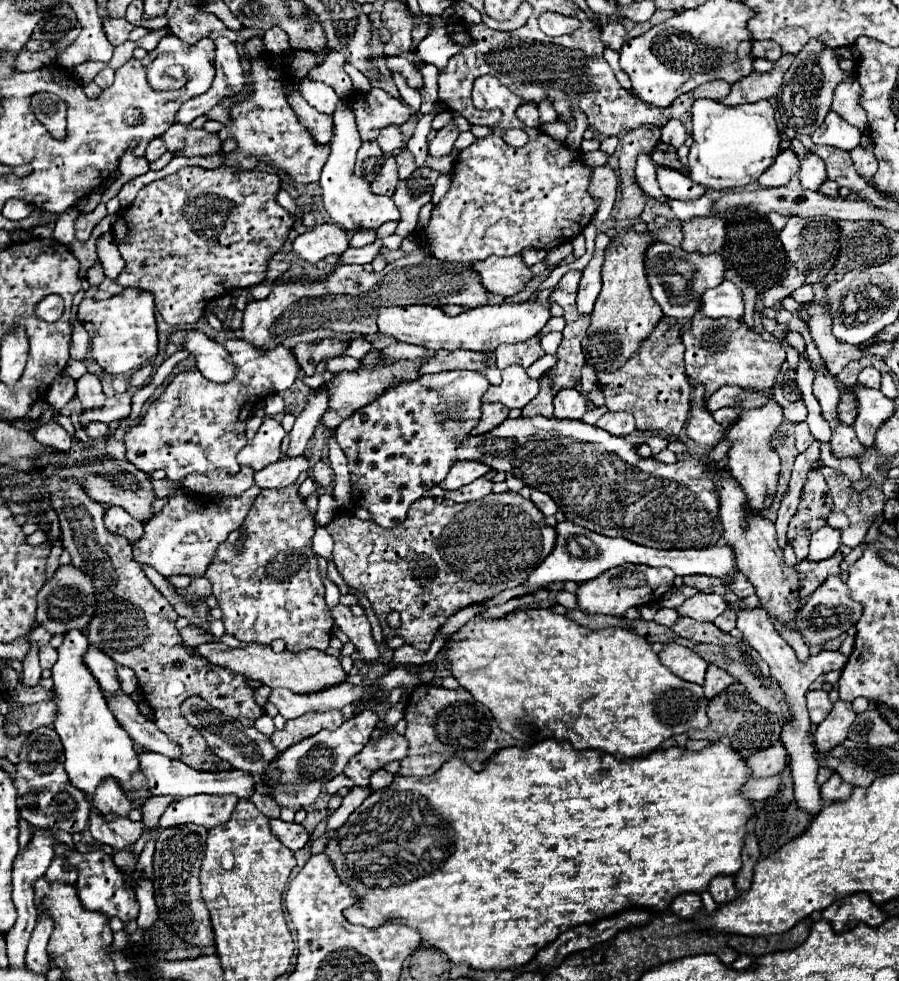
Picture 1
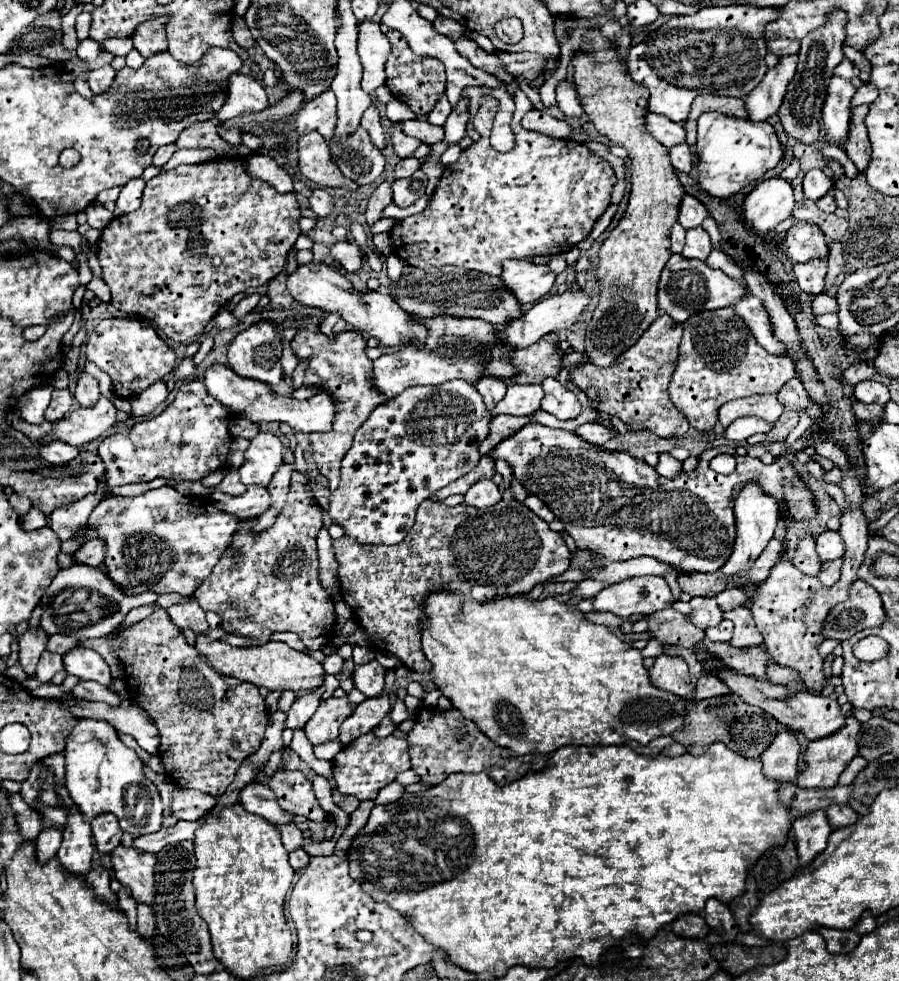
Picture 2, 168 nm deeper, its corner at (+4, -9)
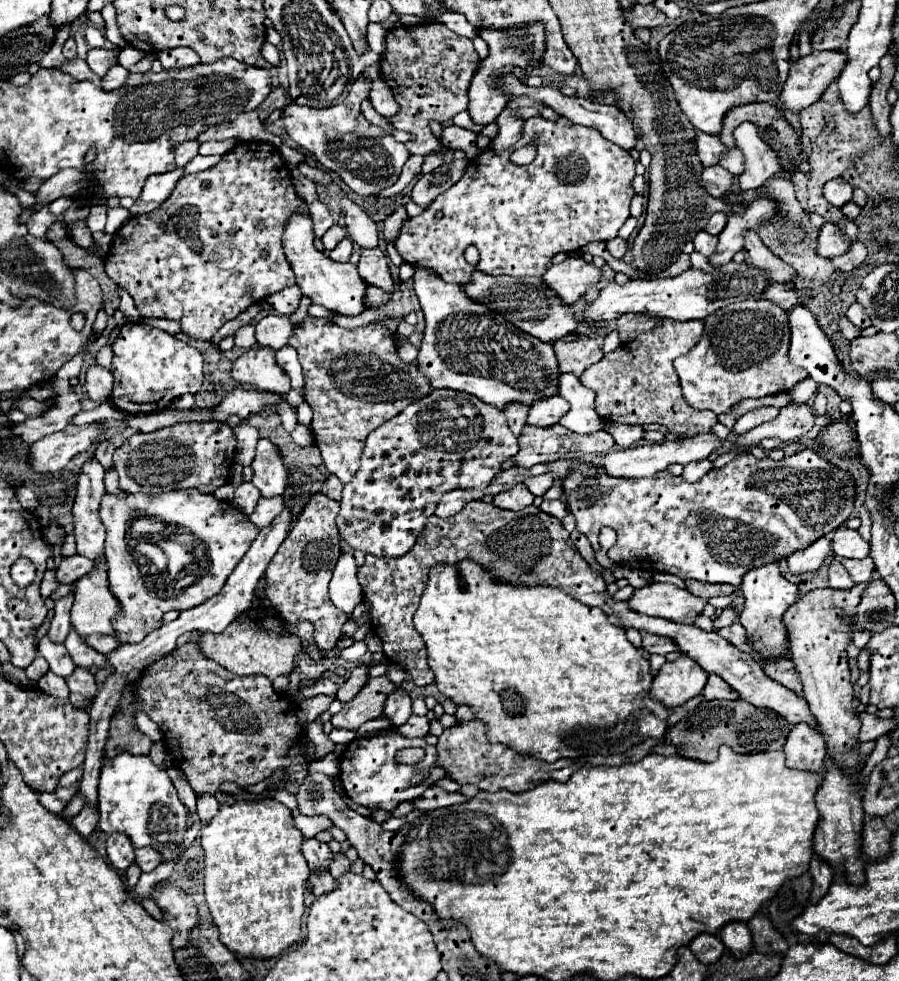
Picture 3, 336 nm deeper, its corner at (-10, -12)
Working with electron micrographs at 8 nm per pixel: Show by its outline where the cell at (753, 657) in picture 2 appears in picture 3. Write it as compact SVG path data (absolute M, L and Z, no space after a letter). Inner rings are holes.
M756 658L756 662L764 668L764 672L772 680L780 682L782 686L786 686L786 688L790 688L790 690L794 690L796 694L802 696L802 684L798 680L798 674L794 672L794 664L792 664L790 658L778 658L778 660L762 660L762 658Z

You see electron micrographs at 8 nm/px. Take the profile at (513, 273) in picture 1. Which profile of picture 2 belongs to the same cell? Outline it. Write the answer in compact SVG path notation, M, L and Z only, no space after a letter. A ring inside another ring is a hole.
M508 259L504 261L504 271L502 271L502 281L506 287L518 297L520 303L532 305L546 297L556 281L556 273L550 271L546 263L536 265L532 261L514 261Z

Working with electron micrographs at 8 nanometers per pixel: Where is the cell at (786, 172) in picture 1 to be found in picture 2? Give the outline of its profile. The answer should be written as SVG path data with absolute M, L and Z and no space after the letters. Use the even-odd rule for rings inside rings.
M780 177L758 183L744 199L742 221L754 233L768 233L780 221L792 215L794 195L788 181Z

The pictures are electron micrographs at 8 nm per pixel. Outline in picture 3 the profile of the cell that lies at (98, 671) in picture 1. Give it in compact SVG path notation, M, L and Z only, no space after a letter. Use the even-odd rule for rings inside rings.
M70 630L64 646L66 646L68 654L72 656L74 664L80 668L86 668L86 670L110 668L110 662L106 660L106 656L100 652L94 652L92 648L86 648L86 644L82 644L82 638L74 630Z

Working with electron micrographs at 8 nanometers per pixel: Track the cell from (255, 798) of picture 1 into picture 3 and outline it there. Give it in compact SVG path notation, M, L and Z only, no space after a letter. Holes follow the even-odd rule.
M306 838L306 840L302 842L302 854L304 854L304 858L306 858L310 870L328 868L328 866L330 866L332 852L330 852L328 844L318 842L316 838Z

